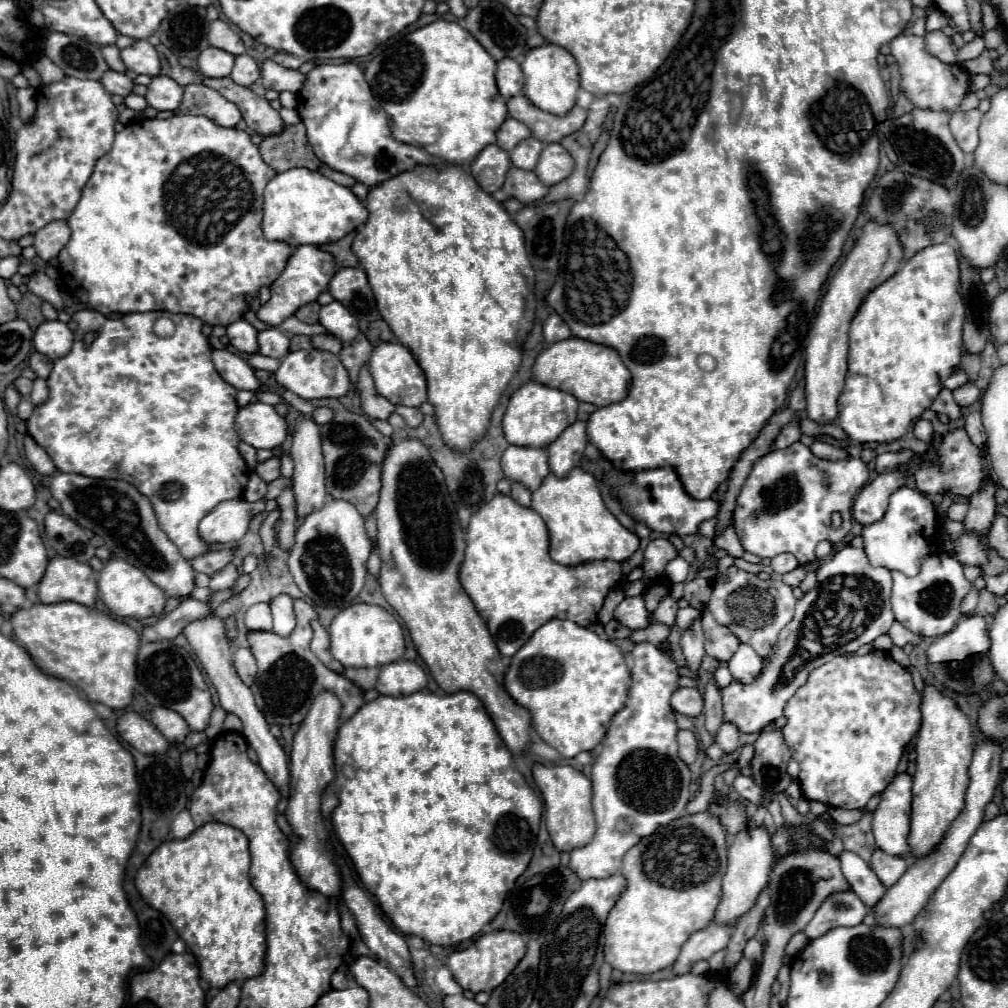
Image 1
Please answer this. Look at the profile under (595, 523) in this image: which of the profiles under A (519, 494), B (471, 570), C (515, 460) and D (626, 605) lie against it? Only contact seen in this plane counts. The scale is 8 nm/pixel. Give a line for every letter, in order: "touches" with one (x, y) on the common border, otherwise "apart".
A: touches (531, 499)
B: touches (559, 562)
C: touches (541, 482)
D: apart

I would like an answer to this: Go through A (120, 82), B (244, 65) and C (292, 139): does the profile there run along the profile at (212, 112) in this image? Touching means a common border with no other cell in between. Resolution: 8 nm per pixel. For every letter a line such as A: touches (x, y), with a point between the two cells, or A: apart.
A: apart
B: apart
C: apart

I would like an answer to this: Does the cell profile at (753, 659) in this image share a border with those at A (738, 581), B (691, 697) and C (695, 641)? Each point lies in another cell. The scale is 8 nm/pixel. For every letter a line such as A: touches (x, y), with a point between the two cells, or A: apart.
A: touches (754, 649)
B: apart
C: apart

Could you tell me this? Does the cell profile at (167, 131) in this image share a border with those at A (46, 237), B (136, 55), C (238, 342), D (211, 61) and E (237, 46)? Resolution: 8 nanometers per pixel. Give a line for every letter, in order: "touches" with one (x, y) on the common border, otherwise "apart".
A: touches (68, 239)
B: apart
C: touches (234, 322)
D: apart
E: apart

